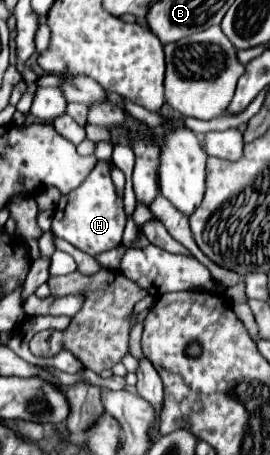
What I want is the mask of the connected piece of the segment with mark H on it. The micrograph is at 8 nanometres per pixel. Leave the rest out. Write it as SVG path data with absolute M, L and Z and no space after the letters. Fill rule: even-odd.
M98 161L92 173L76 187L72 193L64 195L64 209L62 213L54 213L52 219L52 231L78 247L84 253L98 255L102 251L108 251L122 241L126 225L126 215L124 215L124 205L122 197L116 191L116 185L110 177L110 165L106 161Z

